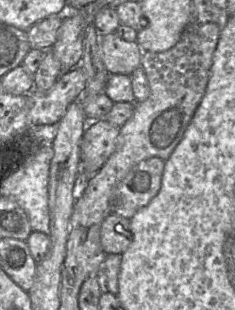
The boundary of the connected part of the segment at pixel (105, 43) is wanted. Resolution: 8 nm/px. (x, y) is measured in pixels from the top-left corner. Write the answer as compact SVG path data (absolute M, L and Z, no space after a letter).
M115 33L101 35L101 59L110 74L131 75L141 67L142 49L136 41L126 41Z

